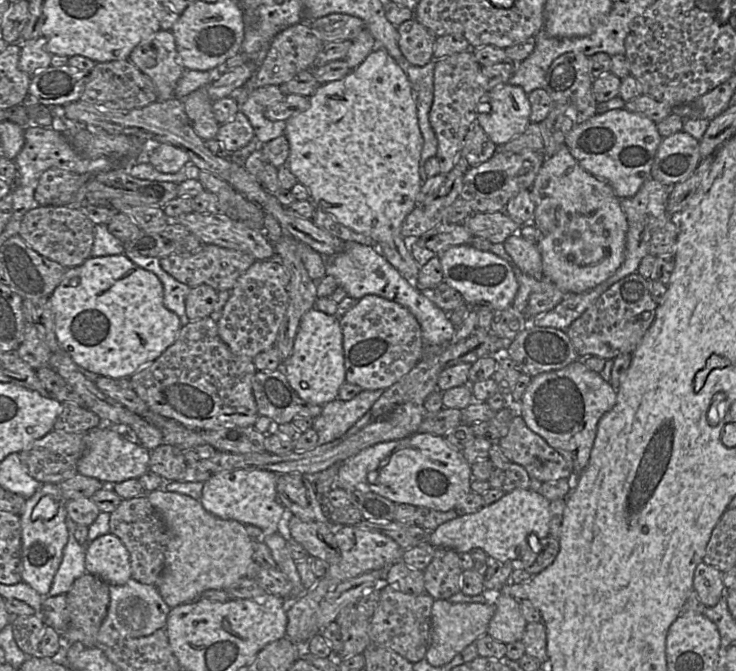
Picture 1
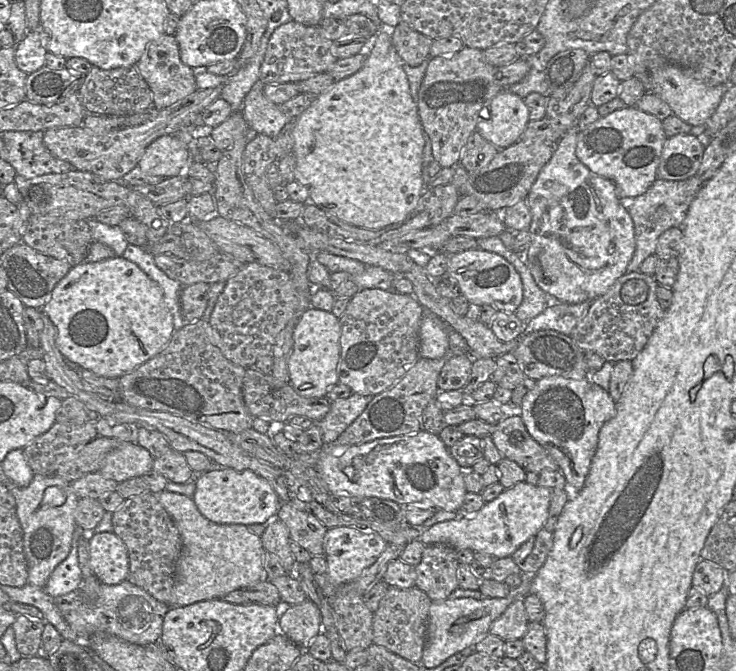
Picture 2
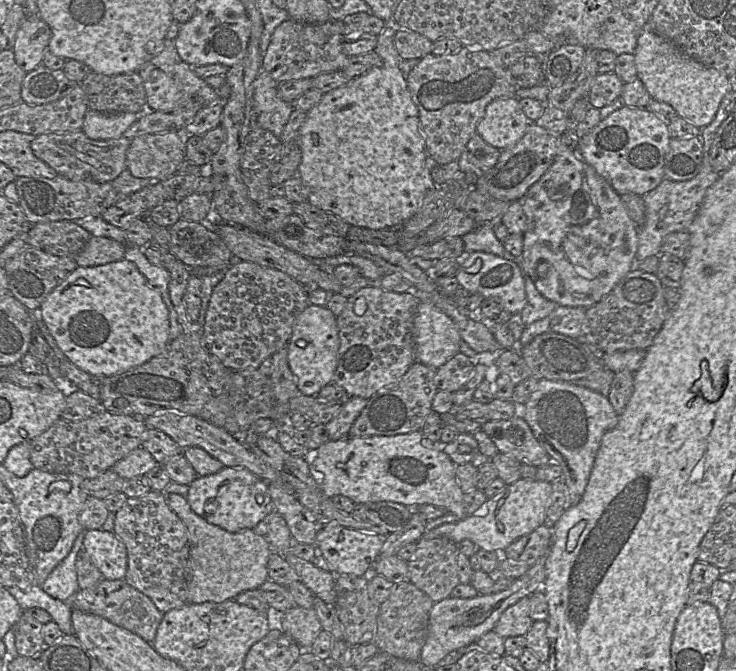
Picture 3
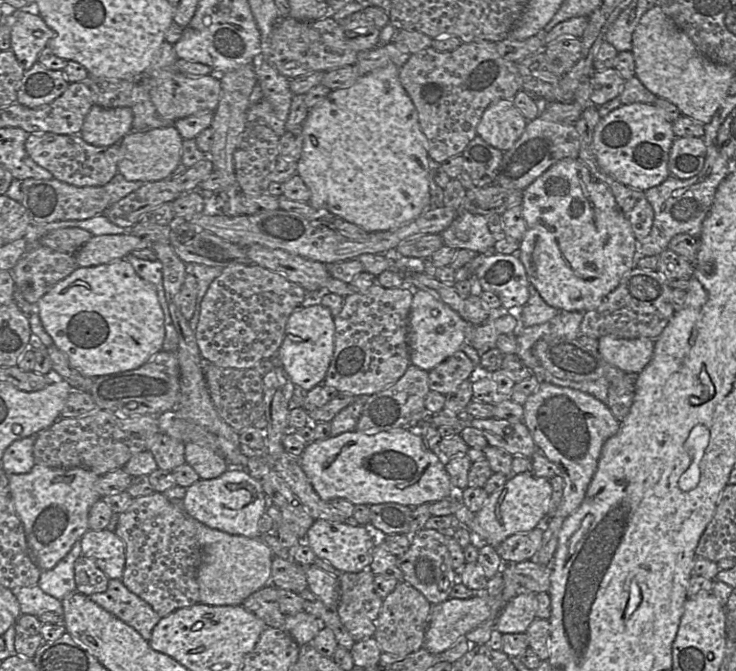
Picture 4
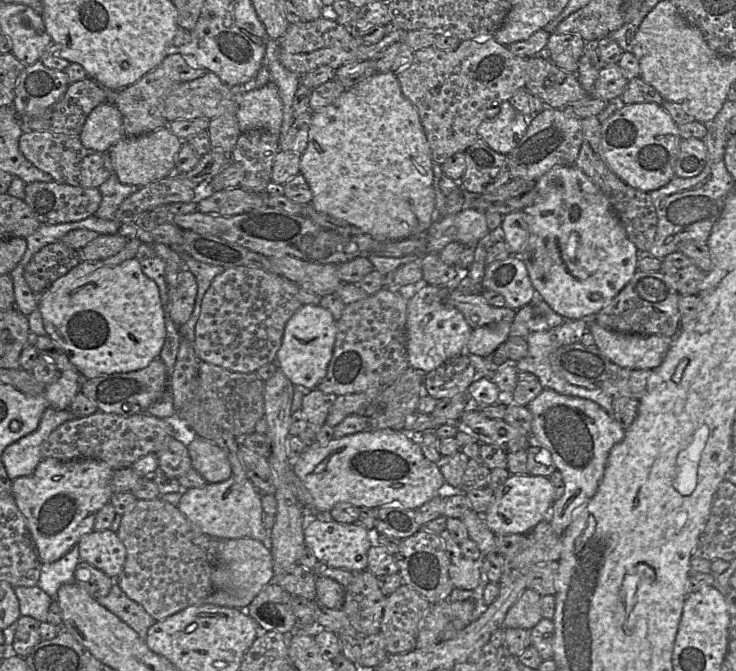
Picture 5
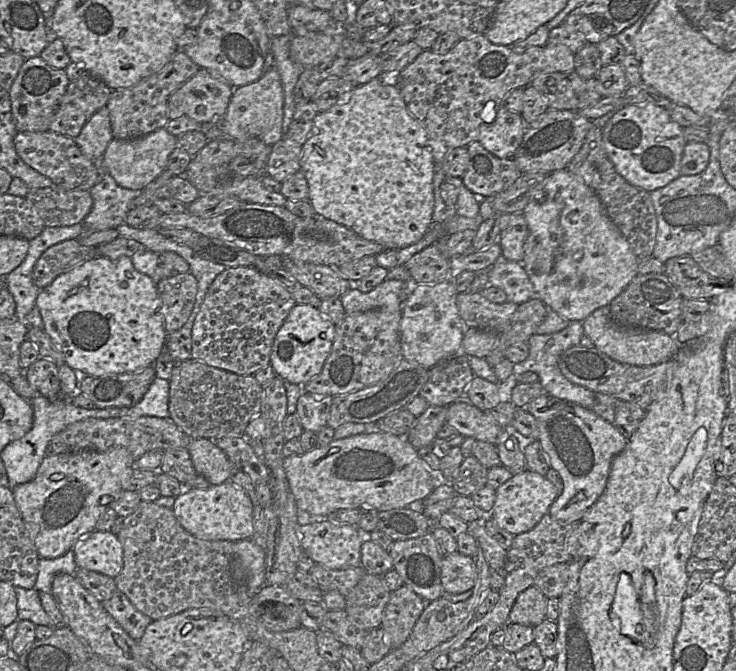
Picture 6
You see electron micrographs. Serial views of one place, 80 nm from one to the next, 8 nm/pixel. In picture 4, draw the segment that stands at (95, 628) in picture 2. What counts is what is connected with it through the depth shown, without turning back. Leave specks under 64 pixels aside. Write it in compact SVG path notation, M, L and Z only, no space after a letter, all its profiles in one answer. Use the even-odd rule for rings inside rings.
M109 579L108 588L103 593L88 596L93 602L134 628L145 640L149 641L153 628L161 617L147 602L132 593L120 579Z

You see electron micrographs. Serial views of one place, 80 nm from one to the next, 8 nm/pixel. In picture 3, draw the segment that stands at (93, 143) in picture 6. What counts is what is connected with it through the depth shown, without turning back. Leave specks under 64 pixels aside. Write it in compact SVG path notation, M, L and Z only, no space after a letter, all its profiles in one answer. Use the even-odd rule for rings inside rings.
M89 109L85 114L82 131L93 140L118 138L137 120L138 115L132 112L103 113Z

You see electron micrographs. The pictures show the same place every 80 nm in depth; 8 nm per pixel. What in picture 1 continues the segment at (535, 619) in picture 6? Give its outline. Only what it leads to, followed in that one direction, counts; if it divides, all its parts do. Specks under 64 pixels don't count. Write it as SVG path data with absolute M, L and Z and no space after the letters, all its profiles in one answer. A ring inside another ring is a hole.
M500 594L495 602L495 612L488 623L487 633L504 644L521 640L527 621L520 611L519 601Z

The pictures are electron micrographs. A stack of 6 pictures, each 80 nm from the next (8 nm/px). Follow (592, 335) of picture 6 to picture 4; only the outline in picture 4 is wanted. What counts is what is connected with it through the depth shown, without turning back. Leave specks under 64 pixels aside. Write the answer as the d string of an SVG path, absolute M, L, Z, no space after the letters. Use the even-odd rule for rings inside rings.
M607 335L597 340L600 355L628 374L639 374L653 357L655 339L624 339Z

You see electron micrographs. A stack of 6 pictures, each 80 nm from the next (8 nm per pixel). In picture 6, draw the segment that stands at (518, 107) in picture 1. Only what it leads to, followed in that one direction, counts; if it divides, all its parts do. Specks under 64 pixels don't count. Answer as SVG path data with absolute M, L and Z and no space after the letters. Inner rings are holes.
M502 105L493 122L483 123L478 140L498 158L513 158L520 146L527 124L520 113Z

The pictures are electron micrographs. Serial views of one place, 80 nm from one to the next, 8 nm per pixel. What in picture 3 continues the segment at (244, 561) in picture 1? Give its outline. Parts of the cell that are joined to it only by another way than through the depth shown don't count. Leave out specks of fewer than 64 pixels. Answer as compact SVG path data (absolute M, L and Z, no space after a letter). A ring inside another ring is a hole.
M170 493L166 495L166 499L188 532L187 603L220 603L234 599L246 590L259 588L268 579L267 565L271 551L264 536L248 528L232 533L213 525L197 515L182 495Z

